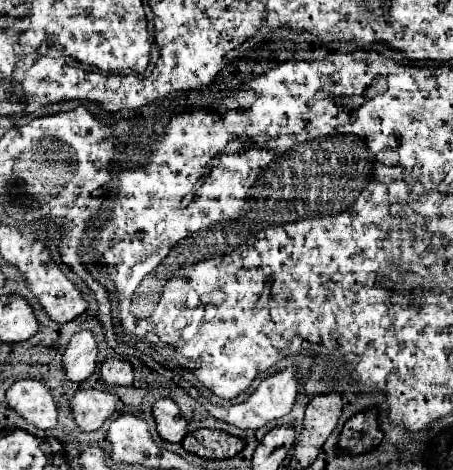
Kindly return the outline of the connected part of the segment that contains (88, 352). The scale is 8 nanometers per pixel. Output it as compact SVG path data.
M81 330L73 334L63 354L67 378L73 382L81 382L89 378L97 368L97 354L99 348L91 330Z

